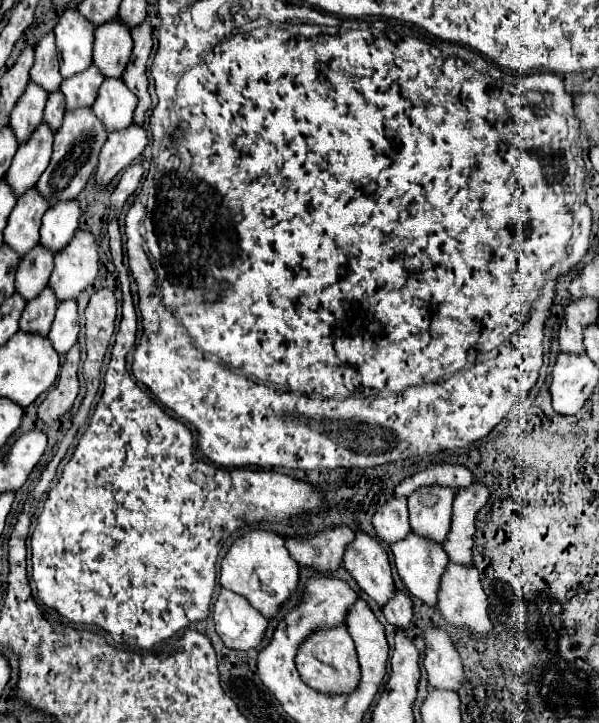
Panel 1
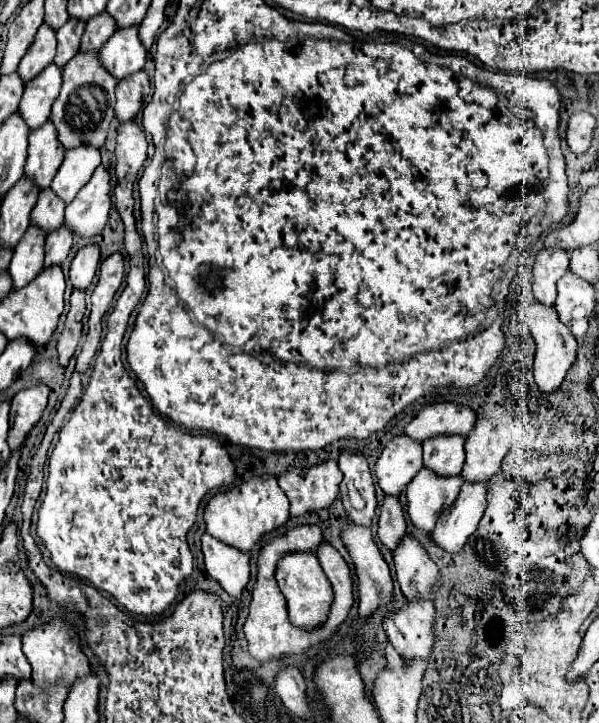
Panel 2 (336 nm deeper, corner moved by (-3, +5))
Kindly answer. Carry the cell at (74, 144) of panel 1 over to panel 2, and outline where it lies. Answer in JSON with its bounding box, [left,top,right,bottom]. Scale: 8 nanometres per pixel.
[52,51,116,149]

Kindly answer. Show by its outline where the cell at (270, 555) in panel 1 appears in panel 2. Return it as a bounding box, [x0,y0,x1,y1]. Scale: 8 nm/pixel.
[204,473,290,551]

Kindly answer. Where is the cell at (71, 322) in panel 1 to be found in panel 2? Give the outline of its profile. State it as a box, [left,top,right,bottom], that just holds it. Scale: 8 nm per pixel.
[70,243,100,289]

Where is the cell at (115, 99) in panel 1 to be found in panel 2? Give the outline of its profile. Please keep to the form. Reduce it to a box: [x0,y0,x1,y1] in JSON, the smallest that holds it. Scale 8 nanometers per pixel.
[100,27,148,79]

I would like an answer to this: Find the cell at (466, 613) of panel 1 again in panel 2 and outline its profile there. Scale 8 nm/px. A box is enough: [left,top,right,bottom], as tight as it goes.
[432,483,486,553]

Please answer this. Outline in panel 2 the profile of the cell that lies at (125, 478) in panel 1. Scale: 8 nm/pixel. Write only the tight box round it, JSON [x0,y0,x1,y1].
[38,121,234,617]

